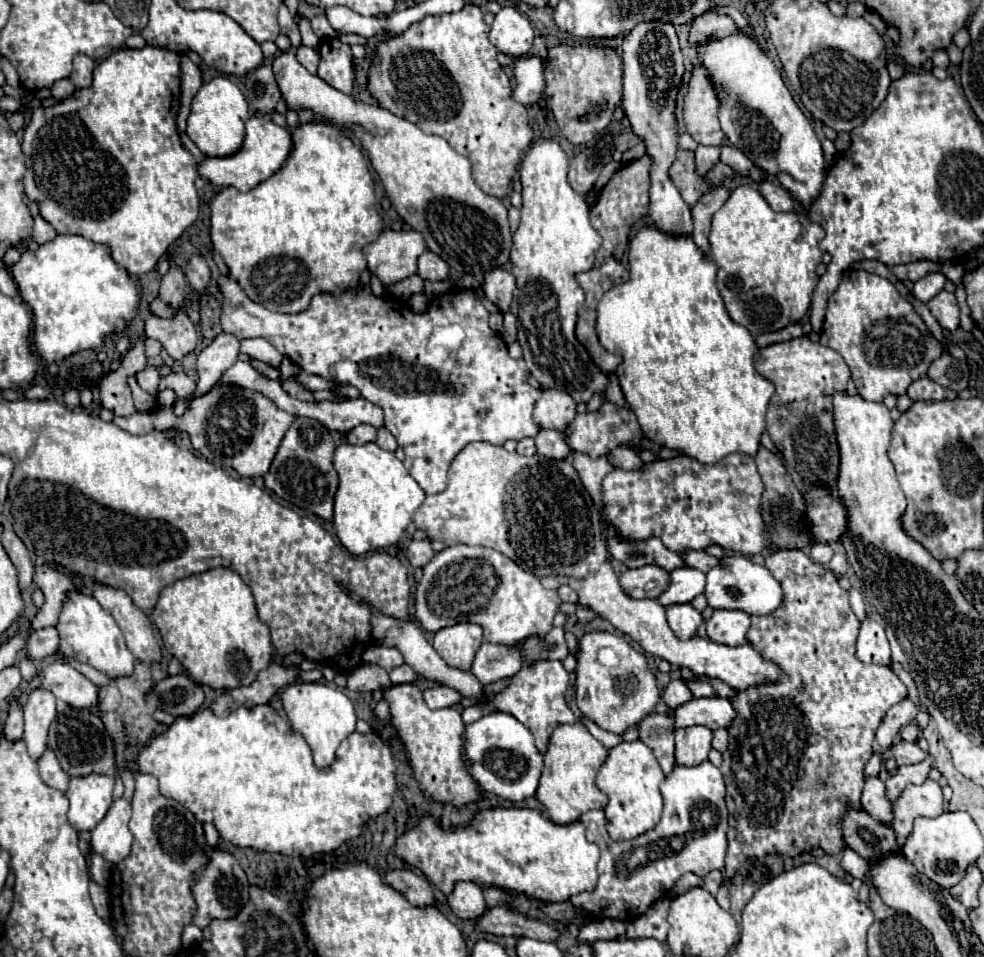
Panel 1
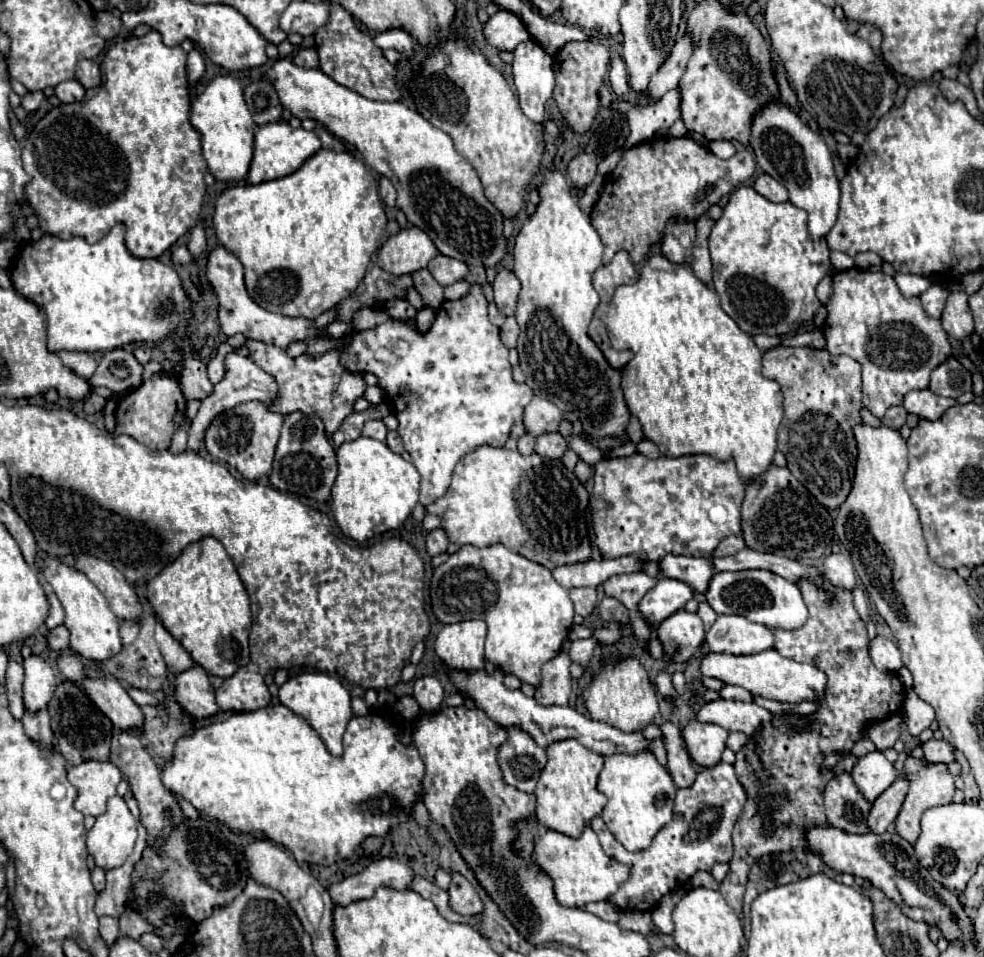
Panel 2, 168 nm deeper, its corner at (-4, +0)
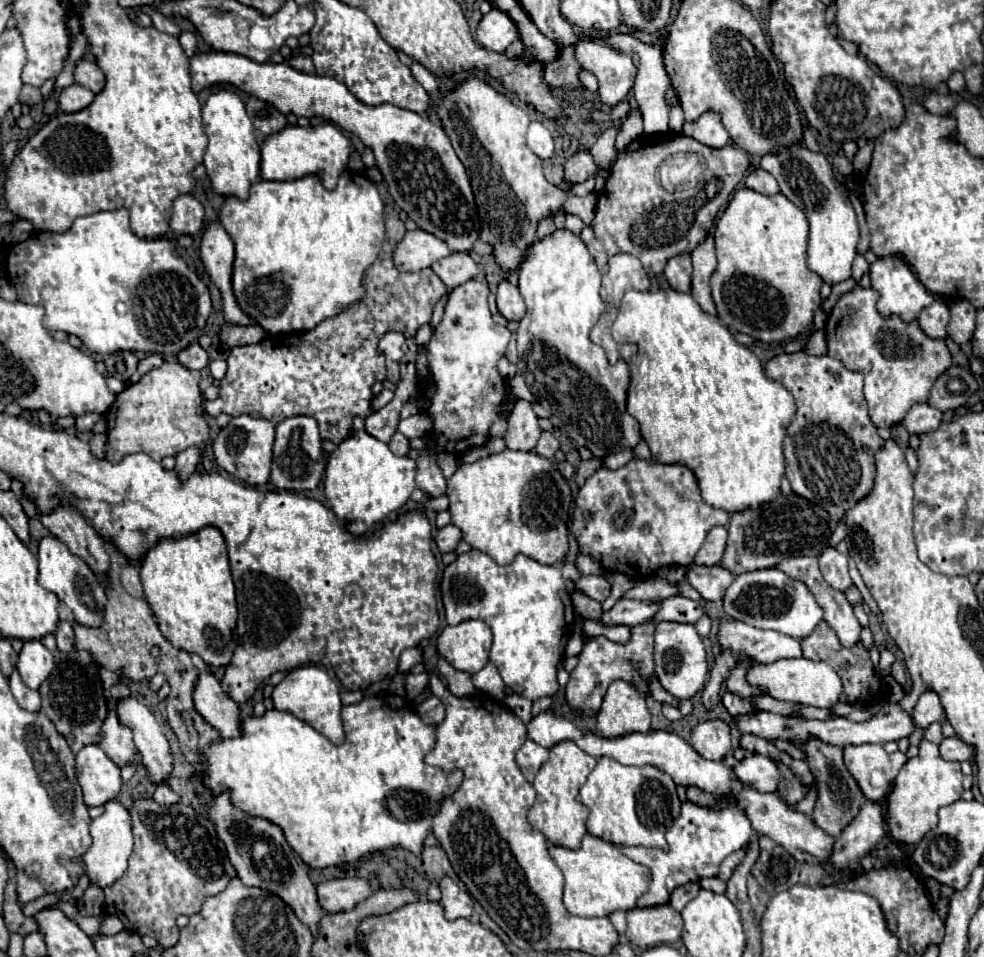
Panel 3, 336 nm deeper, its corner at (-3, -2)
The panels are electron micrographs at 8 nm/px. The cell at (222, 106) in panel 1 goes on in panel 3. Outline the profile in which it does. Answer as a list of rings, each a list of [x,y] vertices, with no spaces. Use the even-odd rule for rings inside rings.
[[[221,89],[209,95],[203,105],[203,131],[209,139],[203,163],[207,167],[211,187],[223,197],[235,195],[239,199],[247,199],[249,187],[259,179],[259,145],[251,119],[245,113],[245,105],[235,91]]]

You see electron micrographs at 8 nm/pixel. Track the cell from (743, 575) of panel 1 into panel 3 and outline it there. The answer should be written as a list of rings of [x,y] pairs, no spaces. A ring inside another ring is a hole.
[[[763,569],[737,575],[723,595],[723,611],[743,623],[755,625],[759,629],[773,629],[795,639],[807,637],[823,619],[823,611],[815,603],[809,589],[779,569]]]

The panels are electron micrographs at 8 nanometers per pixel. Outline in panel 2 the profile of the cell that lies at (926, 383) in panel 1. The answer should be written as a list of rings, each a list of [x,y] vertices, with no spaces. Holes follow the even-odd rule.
[[[930,389],[910,391],[904,399],[904,407],[908,413],[912,413],[920,419],[928,419],[928,421],[940,419],[946,413],[946,409],[950,409],[954,403],[956,403],[954,399],[938,397],[938,395],[930,393]]]

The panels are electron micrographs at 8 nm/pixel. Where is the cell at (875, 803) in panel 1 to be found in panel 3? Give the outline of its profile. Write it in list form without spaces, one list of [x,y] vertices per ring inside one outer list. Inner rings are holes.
[[[847,745],[843,749],[845,765],[859,783],[863,795],[871,801],[883,801],[891,791],[893,779],[907,761],[905,753],[885,753],[881,745]]]

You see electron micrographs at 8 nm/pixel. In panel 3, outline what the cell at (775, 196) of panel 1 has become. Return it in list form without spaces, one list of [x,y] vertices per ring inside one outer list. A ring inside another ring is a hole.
[[[753,169],[745,181],[745,185],[757,193],[763,195],[777,195],[779,193],[779,183],[775,181],[775,177],[763,169]]]

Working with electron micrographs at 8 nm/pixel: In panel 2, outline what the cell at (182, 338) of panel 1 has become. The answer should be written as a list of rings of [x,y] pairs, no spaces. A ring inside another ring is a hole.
[[[182,339],[180,345],[182,345],[182,351],[186,353],[184,371],[182,371],[182,377],[180,377],[180,385],[182,385],[184,397],[188,401],[204,399],[204,397],[208,397],[214,391],[214,385],[208,379],[206,363],[202,363],[199,358],[192,355],[190,339]]]

